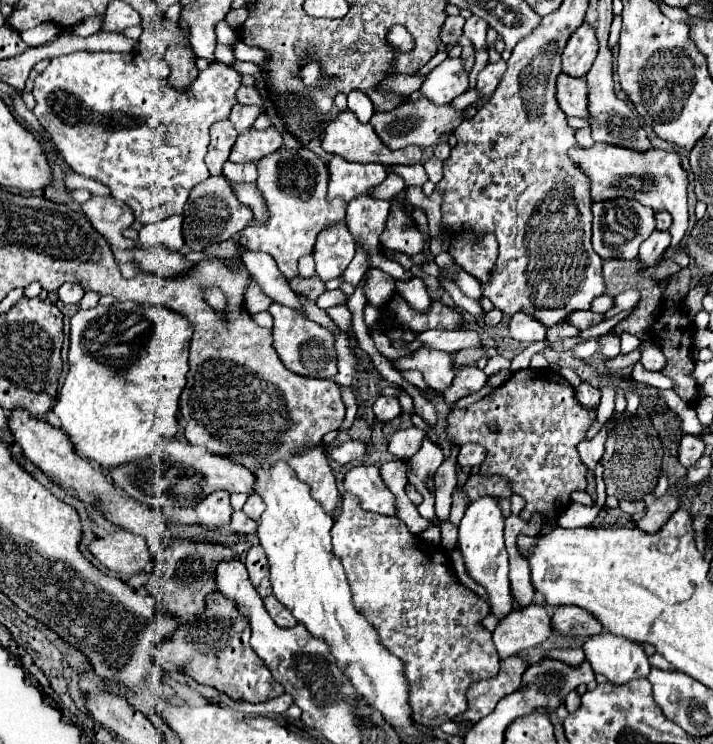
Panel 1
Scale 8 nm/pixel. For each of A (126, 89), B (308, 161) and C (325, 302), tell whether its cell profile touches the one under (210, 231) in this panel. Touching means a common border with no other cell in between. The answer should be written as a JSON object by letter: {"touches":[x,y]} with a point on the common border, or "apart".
{"A":{"touches":[189,194]},"B":{"touches":[243,229]},"C":"apart"}

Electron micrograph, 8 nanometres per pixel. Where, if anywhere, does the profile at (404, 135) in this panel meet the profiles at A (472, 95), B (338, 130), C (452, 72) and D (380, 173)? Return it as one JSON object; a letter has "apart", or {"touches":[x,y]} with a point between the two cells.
{"A":{"touches":[459,108]},"B":{"touches":[390,147]},"C":{"touches":[435,103]},"D":"apart"}

